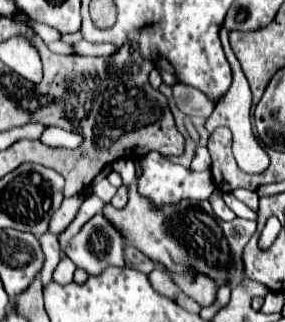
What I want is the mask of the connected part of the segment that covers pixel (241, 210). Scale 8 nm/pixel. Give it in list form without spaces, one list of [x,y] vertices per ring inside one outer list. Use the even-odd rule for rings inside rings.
[[[224,194],[224,202],[226,202],[226,206],[228,206],[238,218],[248,218],[248,220],[254,220],[254,218],[256,218],[256,214],[254,214],[246,204],[242,204],[240,200],[236,200],[232,194]]]

